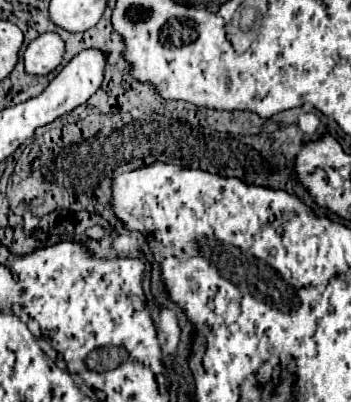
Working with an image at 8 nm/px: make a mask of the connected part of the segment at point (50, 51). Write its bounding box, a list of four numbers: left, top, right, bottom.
[24,33,64,75]

